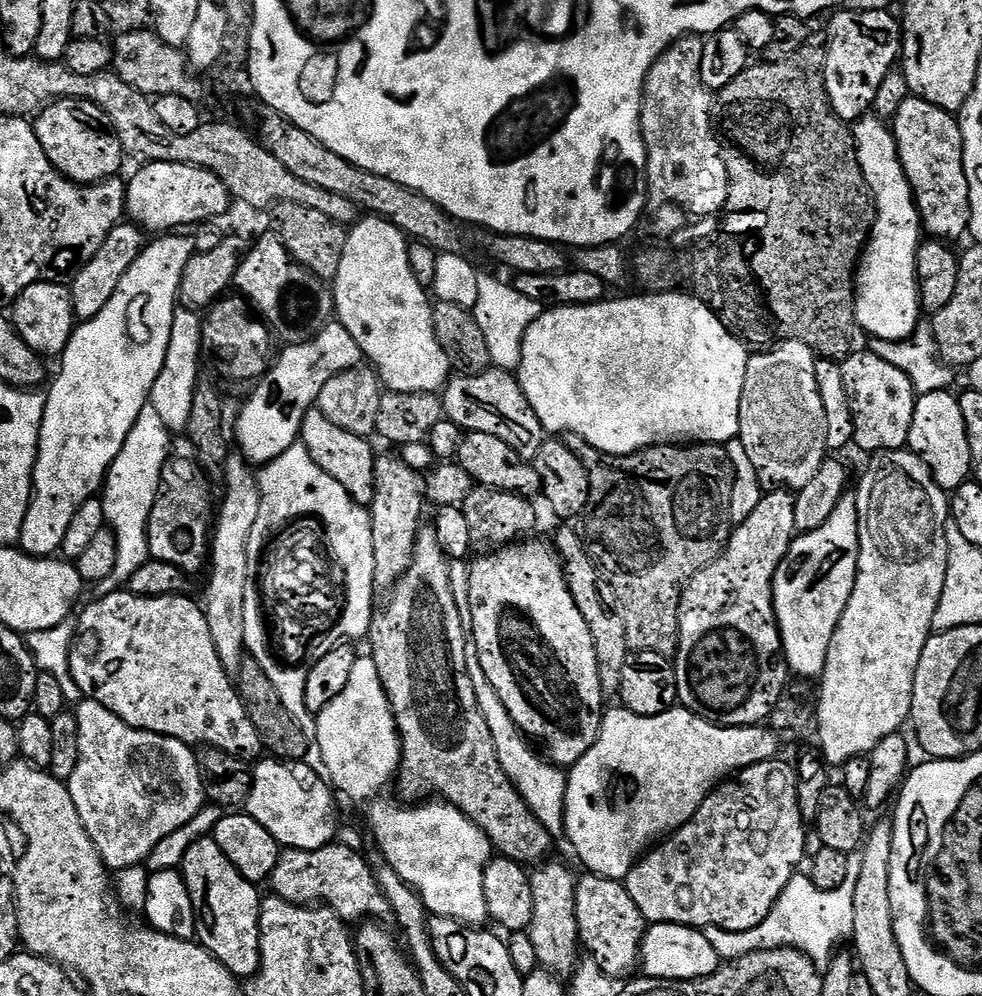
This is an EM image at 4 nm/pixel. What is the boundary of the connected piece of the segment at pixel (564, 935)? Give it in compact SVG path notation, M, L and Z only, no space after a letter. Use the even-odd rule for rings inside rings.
M541 863L531 873L534 890L534 918L527 933L530 942L534 942L534 950L538 950L540 968L545 972L553 972L555 976L568 978L575 973L582 959L580 931L576 921L577 877L572 876L571 870L566 865L552 863Z

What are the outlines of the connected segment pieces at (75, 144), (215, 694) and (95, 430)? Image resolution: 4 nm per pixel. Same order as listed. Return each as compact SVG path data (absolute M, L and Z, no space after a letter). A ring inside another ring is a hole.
M54 100L35 117L34 127L46 158L75 184L102 184L126 164L124 147L106 114L89 100Z
M121 590L112 592L109 596L93 599L93 604L81 616L78 616L76 637L72 640L72 649L70 650L70 674L78 686L81 697L106 706L106 710L110 710L118 718L122 718L122 722L126 722L131 728L140 728L144 732L151 732L156 738L169 736L170 739L181 740L184 744L200 744L199 746L217 748L245 762L255 761L261 755L259 752L262 752L260 735L258 730L254 730L254 722L250 722L244 700L240 697L233 677L222 666L222 658L218 658L218 650L214 646L214 638L210 638L210 626L204 617L203 607L197 601L195 604L189 596L188 594L136 596L130 591Z
M164 234L153 239L153 244L145 243L134 266L122 274L114 298L102 306L102 314L83 321L59 357L60 373L44 402L40 449L32 475L32 504L18 541L29 556L52 558L60 552L78 506L103 489L110 466L130 434L134 419L132 384L140 380L140 364L161 363L166 326L177 314L182 274L194 255L193 241L180 235L184 234Z

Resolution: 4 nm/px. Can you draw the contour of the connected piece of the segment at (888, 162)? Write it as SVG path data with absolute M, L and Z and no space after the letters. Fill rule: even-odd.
M869 114L854 124L856 153L864 171L868 189L872 191L876 205L876 221L865 244L860 263L856 270L856 323L861 333L869 332L872 340L910 340L916 333L916 325L921 323L920 287L916 277L916 252L922 243L920 211L912 196L912 187L902 170L900 151L896 137L885 121Z

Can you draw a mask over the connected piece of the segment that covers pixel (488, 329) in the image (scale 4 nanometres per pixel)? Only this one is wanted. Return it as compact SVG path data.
M478 275L478 302L474 315L482 335L486 337L486 346L490 349L490 358L497 369L515 373L520 366L522 346L526 330L540 316L542 305L518 294L511 283L503 284L496 276Z

